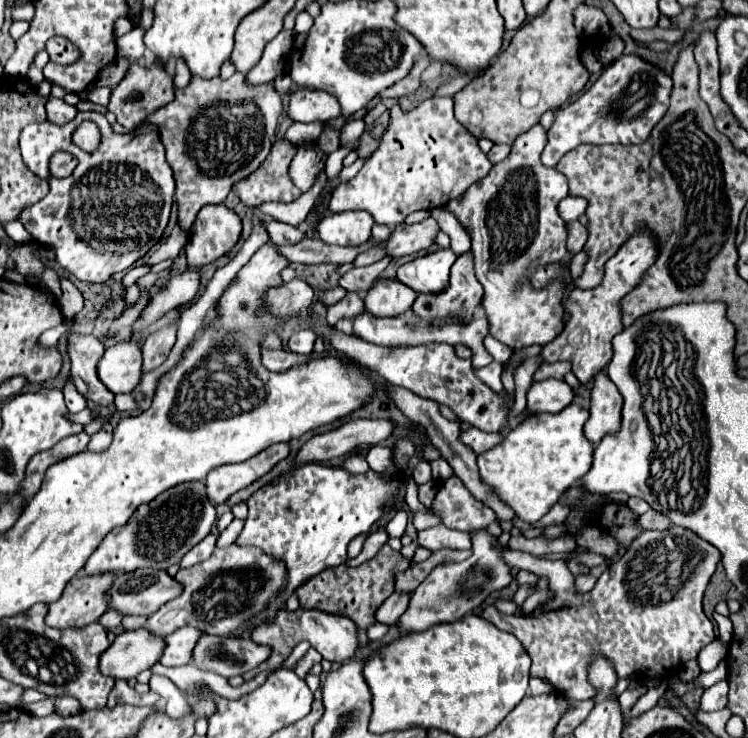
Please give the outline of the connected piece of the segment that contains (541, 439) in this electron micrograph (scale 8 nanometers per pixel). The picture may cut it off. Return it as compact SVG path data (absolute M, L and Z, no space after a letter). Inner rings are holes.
M570 404L556 416L528 416L522 424L508 432L504 444L498 444L478 456L482 480L490 484L504 502L512 504L524 522L538 522L560 500L560 496L592 468L594 446L582 434L582 426L588 416L588 410L578 404Z

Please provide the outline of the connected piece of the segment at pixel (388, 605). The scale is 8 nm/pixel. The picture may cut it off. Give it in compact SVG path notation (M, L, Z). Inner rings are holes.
M392 594L376 612L376 622L386 624L386 626L394 626L398 622L398 618L404 614L404 608L408 604L408 596L410 594Z

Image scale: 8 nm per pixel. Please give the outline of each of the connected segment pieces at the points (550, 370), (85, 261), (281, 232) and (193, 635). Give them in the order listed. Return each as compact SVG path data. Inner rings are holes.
M540 366L534 374L534 380L546 380L546 378L556 378L562 380L564 374L570 372L570 366Z
M78 112L78 116L68 122L66 126L56 126L50 122L44 124L30 124L20 134L20 152L26 166L38 176L50 182L50 192L38 200L36 204L24 208L18 214L22 226L30 232L30 236L56 252L56 262L74 274L78 280L90 284L104 284L112 274L124 272L136 264L160 238L170 218L172 196L174 196L174 178L172 168L166 162L164 146L158 138L158 132L144 132L138 136L118 136L110 130L110 124L104 114L96 112ZM90 120L98 124L100 130L100 146L94 152L84 152L72 142L72 132L84 122ZM66 150L72 152L80 162L72 176L68 178L50 178L48 160L54 152Z
M276 220L264 222L264 228L270 236L270 242L274 242L274 244L292 244L292 240L300 240L300 236L304 236L304 232L300 228L294 228L294 226L276 222Z
M192 626L180 628L176 634L166 636L166 648L160 658L160 664L164 666L184 666L192 662L192 650L202 638L204 632Z

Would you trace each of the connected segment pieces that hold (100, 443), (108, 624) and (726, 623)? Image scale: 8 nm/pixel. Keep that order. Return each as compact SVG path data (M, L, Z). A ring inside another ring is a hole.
M100 430L100 432L96 432L96 434L90 436L88 450L90 450L90 452L100 452L100 450L108 448L110 442L112 442L112 434L108 434L106 430Z
M108 610L108 612L100 618L100 624L102 624L106 630L118 628L120 622L122 622L122 614L118 614L118 612L114 612L114 610Z
M714 614L714 620L718 624L718 632L720 632L720 638L724 642L730 642L732 638L732 622L728 616L722 616L722 614Z

